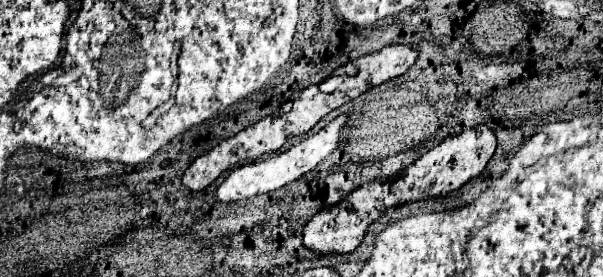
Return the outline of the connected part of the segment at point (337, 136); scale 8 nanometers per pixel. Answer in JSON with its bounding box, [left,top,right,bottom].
[216,114,348,202]

